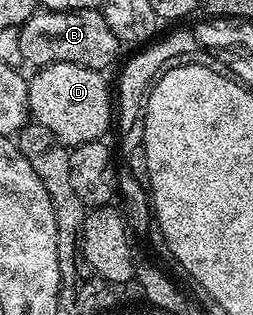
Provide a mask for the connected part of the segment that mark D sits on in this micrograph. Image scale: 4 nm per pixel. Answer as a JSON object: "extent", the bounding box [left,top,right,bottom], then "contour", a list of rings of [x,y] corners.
{"extent":[27,62,113,148],"contour":[[[54,62],[48,66],[38,67],[30,75],[27,83],[27,109],[34,121],[40,122],[57,140],[61,140],[64,146],[74,148],[86,142],[97,142],[104,137],[110,126],[113,126],[113,90],[107,87],[104,75],[93,68],[85,68],[81,64],[69,64],[68,62]]]}

